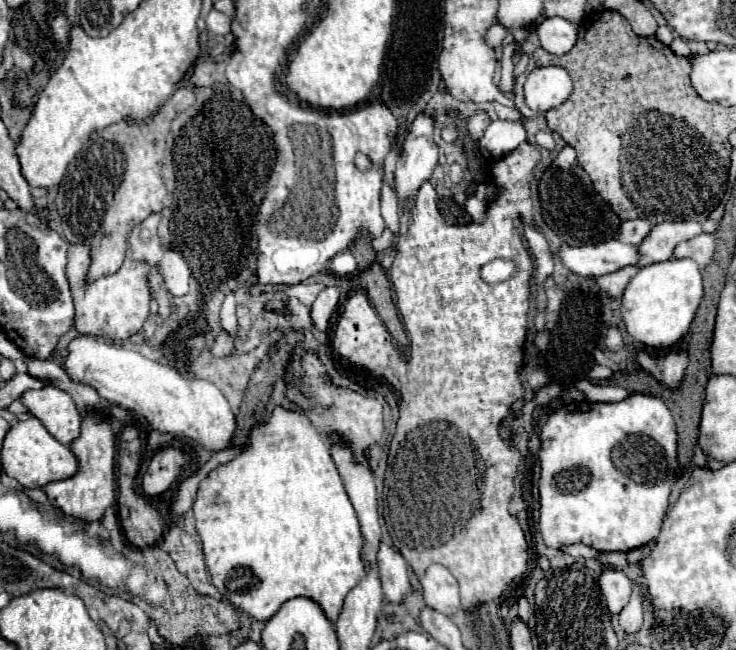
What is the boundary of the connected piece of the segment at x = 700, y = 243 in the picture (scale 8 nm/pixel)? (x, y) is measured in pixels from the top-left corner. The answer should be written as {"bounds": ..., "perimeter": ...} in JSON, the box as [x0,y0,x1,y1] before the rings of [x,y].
{"bounds":[674,233,714,269],"perimeter":[[[702,233],[694,239],[682,241],[674,249],[676,259],[694,259],[700,269],[704,269],[712,261],[712,255],[714,255],[714,235],[710,233]]]}

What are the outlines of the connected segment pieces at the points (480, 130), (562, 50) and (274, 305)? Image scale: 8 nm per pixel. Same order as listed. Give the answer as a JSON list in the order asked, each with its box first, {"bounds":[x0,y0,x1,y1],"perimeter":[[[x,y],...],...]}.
[{"bounds":[466,111,490,141],"perimeter":[[[476,111],[474,115],[470,115],[470,117],[466,119],[466,123],[468,123],[468,133],[470,133],[470,137],[472,137],[474,141],[478,141],[478,139],[484,135],[486,127],[490,125],[490,117],[488,117],[486,111]]]},{"bounds":[536,17,578,55],"perimeter":[[[550,17],[550,19],[544,19],[536,31],[540,37],[540,45],[548,53],[566,55],[576,43],[578,25],[562,19],[562,17]]]},{"bounds":[264,299,290,315],"perimeter":[[[270,299],[264,303],[264,309],[272,313],[280,313],[280,315],[290,315],[290,307],[286,299]]]}]

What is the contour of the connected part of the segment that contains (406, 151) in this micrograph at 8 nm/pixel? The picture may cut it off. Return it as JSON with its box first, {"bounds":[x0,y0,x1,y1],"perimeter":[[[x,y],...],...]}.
{"bounds":[394,113,438,209],"perimeter":[[[420,113],[402,145],[402,153],[394,171],[394,191],[404,199],[404,209],[410,209],[420,185],[428,181],[438,165],[438,145],[434,143],[432,113]]]}

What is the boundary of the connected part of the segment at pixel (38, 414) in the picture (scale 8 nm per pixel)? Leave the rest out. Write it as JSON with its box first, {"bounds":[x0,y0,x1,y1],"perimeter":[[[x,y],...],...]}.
{"bounds":[20,385,80,445],"perimeter":[[[46,385],[38,391],[26,391],[20,401],[62,445],[70,445],[80,435],[80,411],[66,391]]]}

